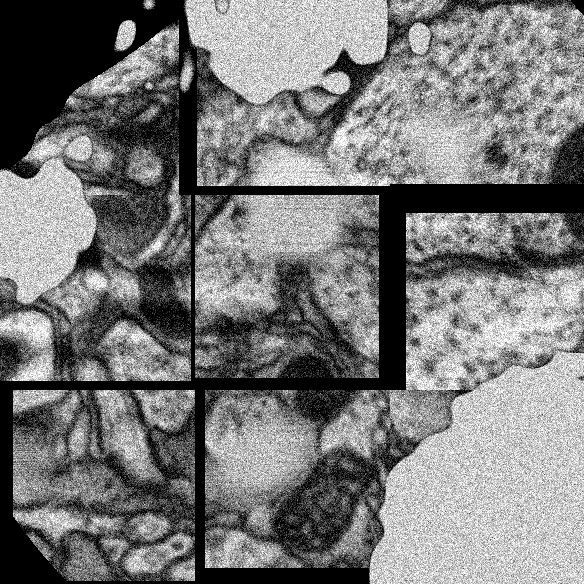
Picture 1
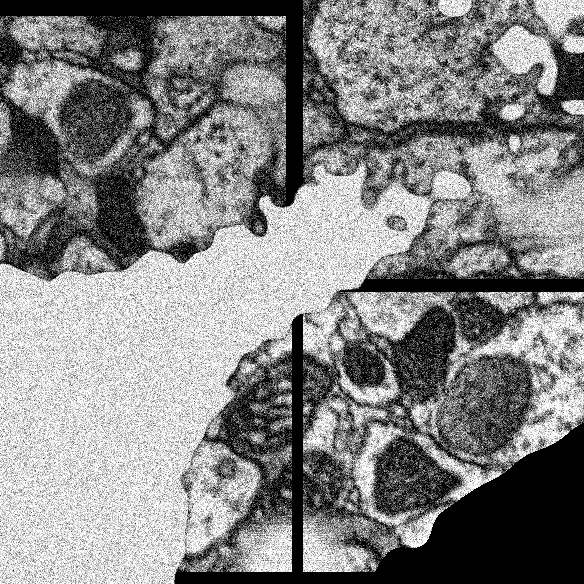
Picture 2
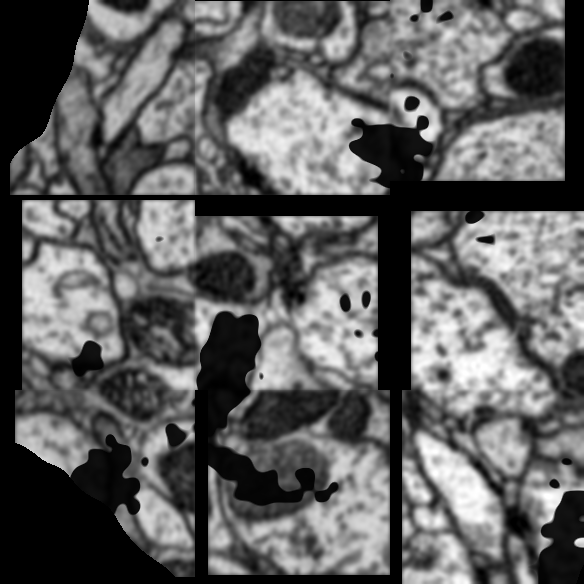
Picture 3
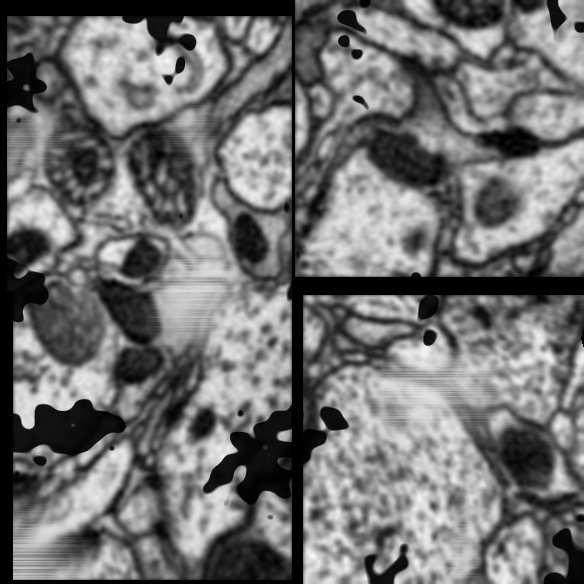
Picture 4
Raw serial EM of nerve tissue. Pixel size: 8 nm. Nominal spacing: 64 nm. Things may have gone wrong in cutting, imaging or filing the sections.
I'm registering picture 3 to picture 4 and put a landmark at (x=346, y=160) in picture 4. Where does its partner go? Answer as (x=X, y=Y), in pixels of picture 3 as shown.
(x=224, y=132)

